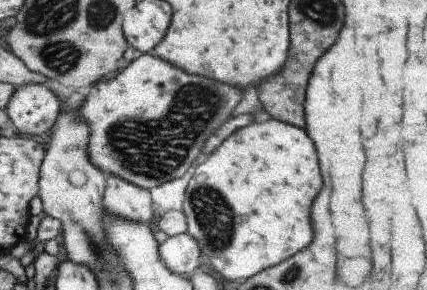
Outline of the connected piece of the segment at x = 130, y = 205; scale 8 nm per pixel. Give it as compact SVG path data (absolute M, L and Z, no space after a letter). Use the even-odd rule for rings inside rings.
M107 174L105 178L101 203L104 211L134 223L148 224L152 221L152 200L148 190L136 187L116 175Z

